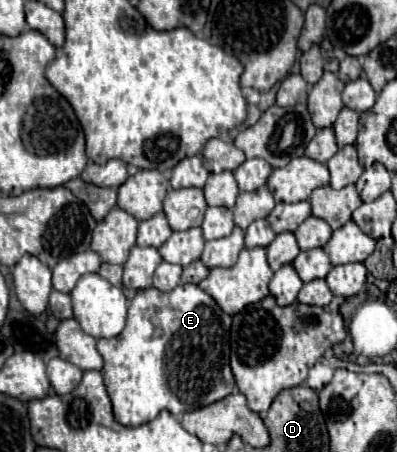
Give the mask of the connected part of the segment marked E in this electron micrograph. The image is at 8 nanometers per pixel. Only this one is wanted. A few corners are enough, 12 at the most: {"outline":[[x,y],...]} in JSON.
{"outline":[[194,283],[98,341],[116,421],[232,395],[230,323]]}

